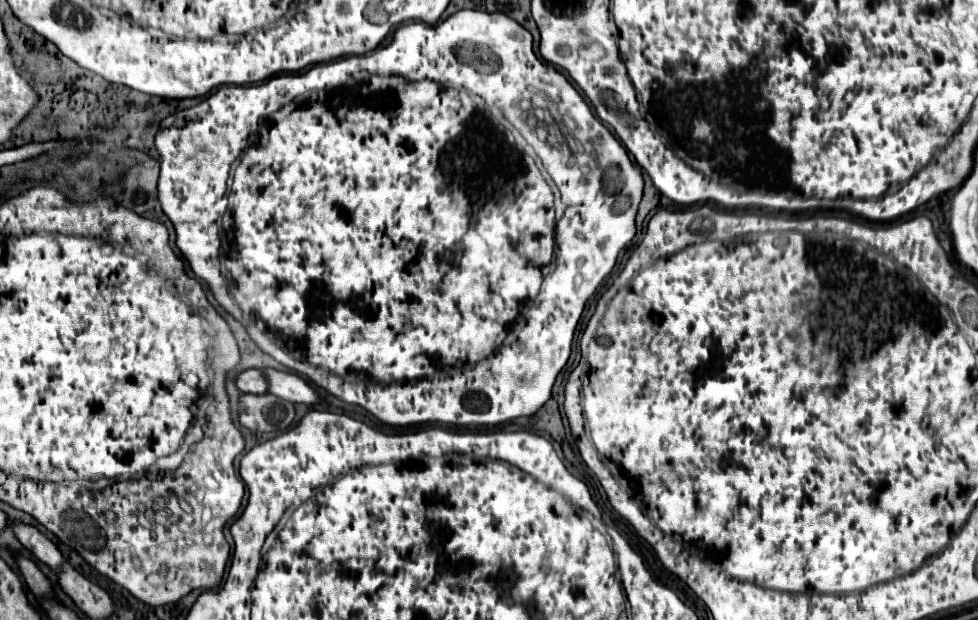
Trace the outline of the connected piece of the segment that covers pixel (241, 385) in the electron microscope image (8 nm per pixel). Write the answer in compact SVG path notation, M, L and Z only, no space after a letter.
M245 370L237 378L237 388L245 394L267 394L267 380L261 370Z

